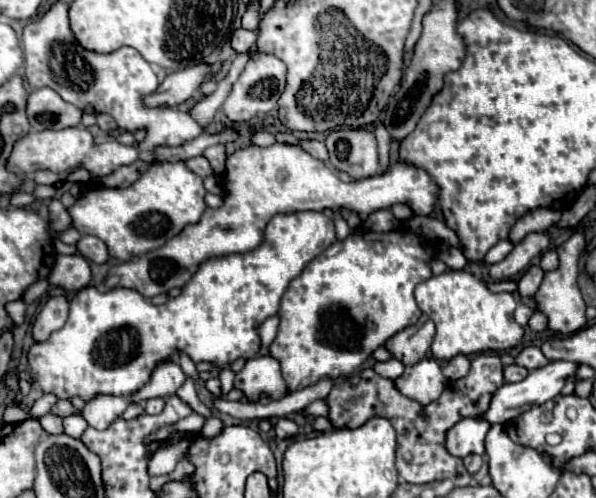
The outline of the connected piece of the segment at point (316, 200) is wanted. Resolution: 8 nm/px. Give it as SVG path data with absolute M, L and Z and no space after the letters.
M248 146L236 150L226 158L224 202L220 208L206 208L200 222L184 226L184 230L172 240L168 240L168 244L164 244L162 248L112 266L112 272L108 272L108 278L102 288L134 288L146 298L152 298L160 292L168 292L172 288L182 288L194 276L202 262L216 256L228 256L258 248L266 224L276 214L346 208L356 212L364 224L364 220L372 212L390 208L394 204L408 204L414 214L428 216L436 204L436 194L438 186L430 180L430 176L424 170L408 166L404 162L394 164L382 176L342 182L330 166L306 154L300 146Z

